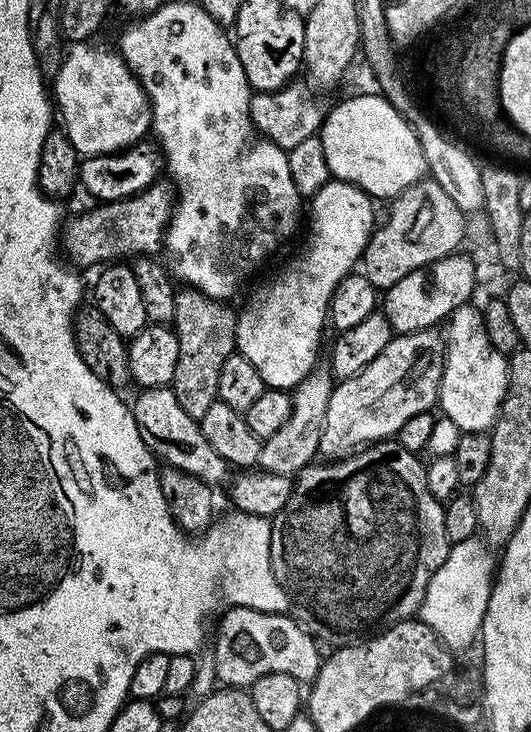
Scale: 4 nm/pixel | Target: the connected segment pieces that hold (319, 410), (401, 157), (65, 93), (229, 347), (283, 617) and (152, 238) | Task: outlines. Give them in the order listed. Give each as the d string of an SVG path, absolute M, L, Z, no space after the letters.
M313 368L291 393L292 413L286 418L286 422L282 422L282 426L278 426L275 434L260 445L259 467L263 471L292 478L317 459L322 426L326 422L326 408L330 406L330 394L334 387L334 379L332 380L331 376L333 373L325 368Z
M381 94L352 96L327 109L319 130L326 166L335 179L355 184L377 201L391 201L428 172L423 146L415 127Z
M96 42L73 43L65 51L64 61L55 72L54 80L54 104L59 119L60 116L64 119L62 130L78 150L92 154L118 152L141 143L149 135L152 105L119 51L99 48Z
M184 286L176 293L171 323L178 340L178 362L170 387L178 398L178 406L199 420L218 398L218 377L226 358L237 351L237 313L228 309L223 300L215 300L191 286Z
M235 606L229 607L227 611L228 613L221 618L220 625L216 628L216 641L210 645L216 667L216 679L221 685L247 689L258 678L262 678L262 674L272 673L290 674L301 682L315 680L322 663L322 655L320 656L315 642L312 641L313 633L306 630L305 625L297 622L291 615L282 612L263 612Z
M154 183L145 192L139 192L137 196L125 200L114 200L92 206L96 208L74 217L69 224L67 221L62 228L63 255L73 265L100 263L103 265L105 262L117 261L123 257L120 255L130 252L156 254L156 251L161 251L164 230L174 207L173 189L167 183L164 183L165 185L163 183Z

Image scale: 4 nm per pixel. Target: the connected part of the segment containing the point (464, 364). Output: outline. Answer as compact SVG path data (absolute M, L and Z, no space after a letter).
M471 303L461 305L447 317L448 336L446 332L446 347L444 349L444 368L440 374L439 411L450 418L456 426L465 432L488 432L495 424L502 402L508 389L508 356L499 353L491 345L490 338L484 329L484 317L479 307L472 308Z

